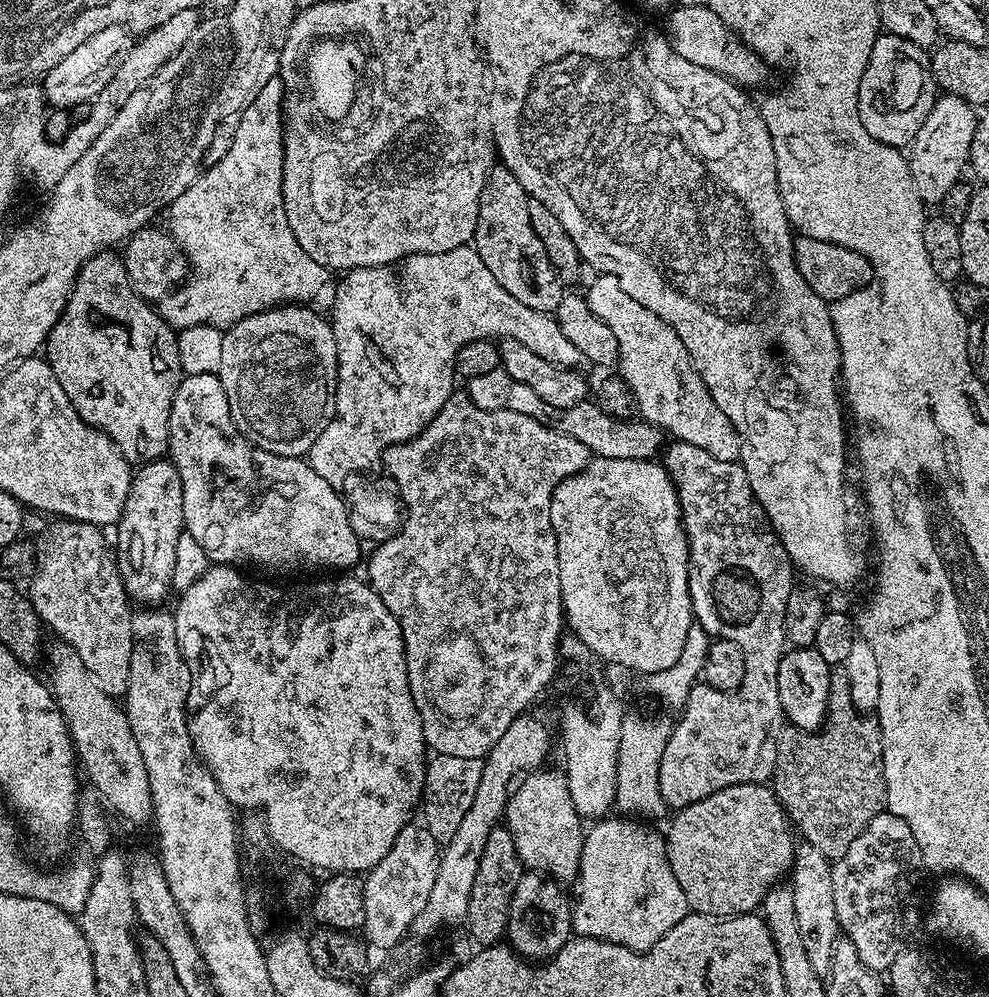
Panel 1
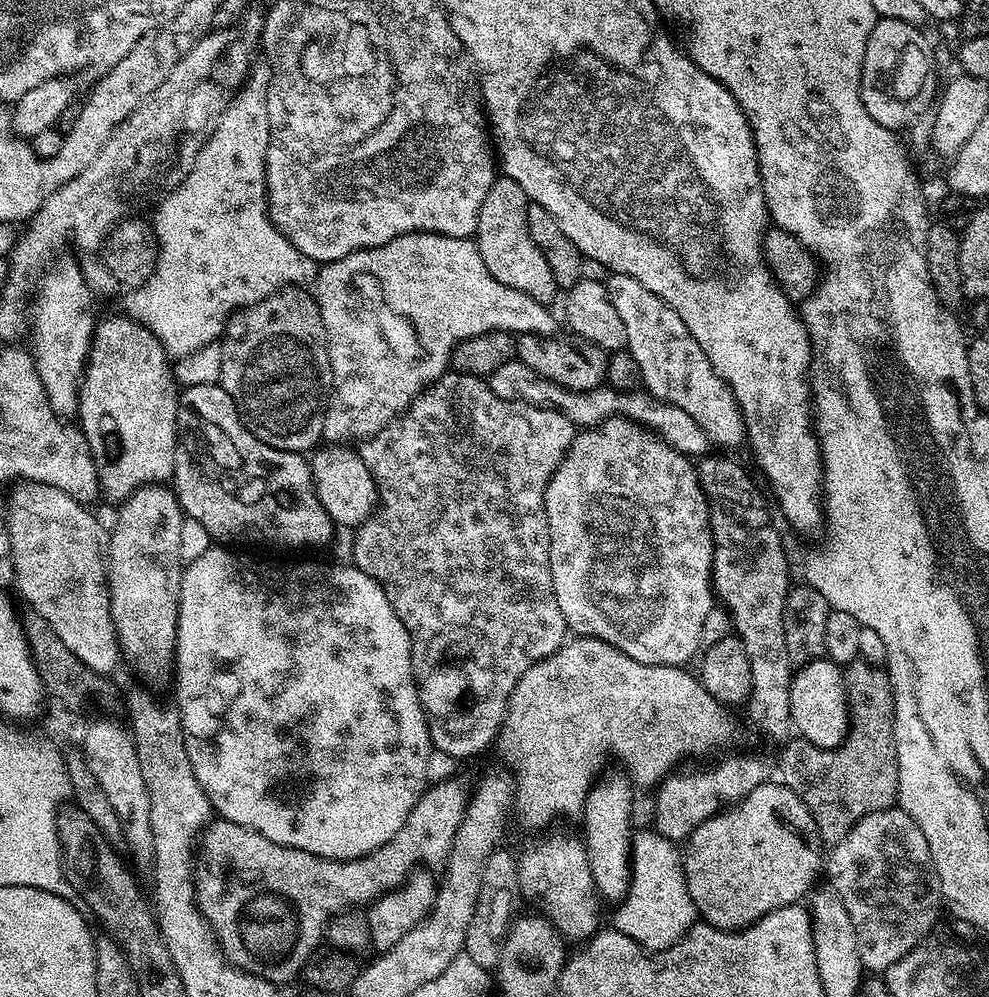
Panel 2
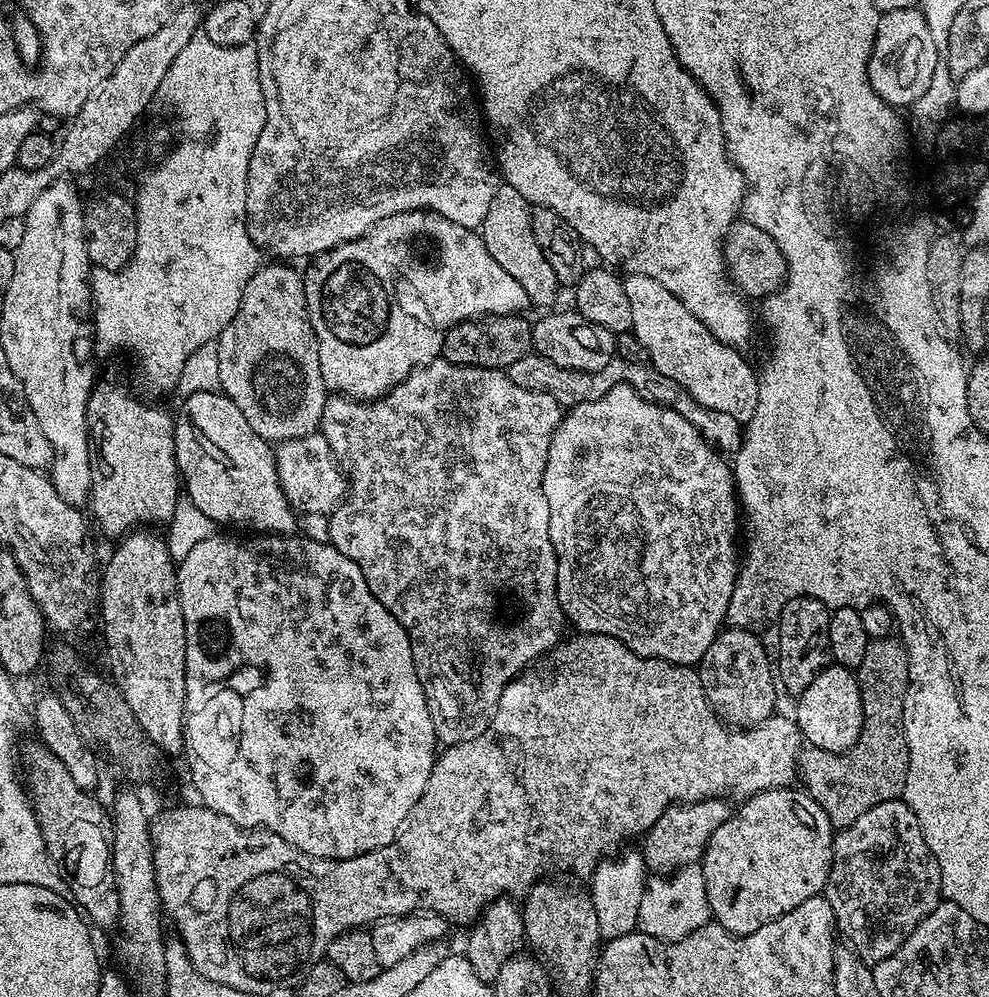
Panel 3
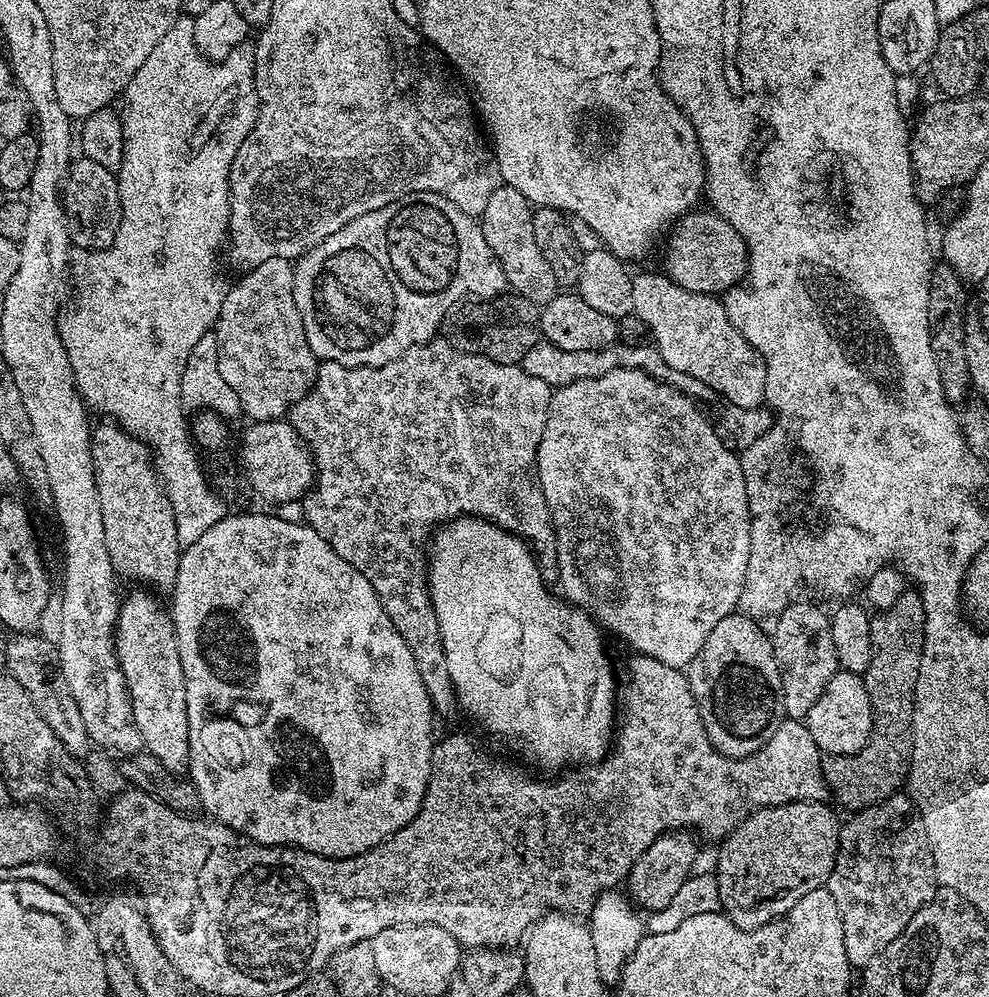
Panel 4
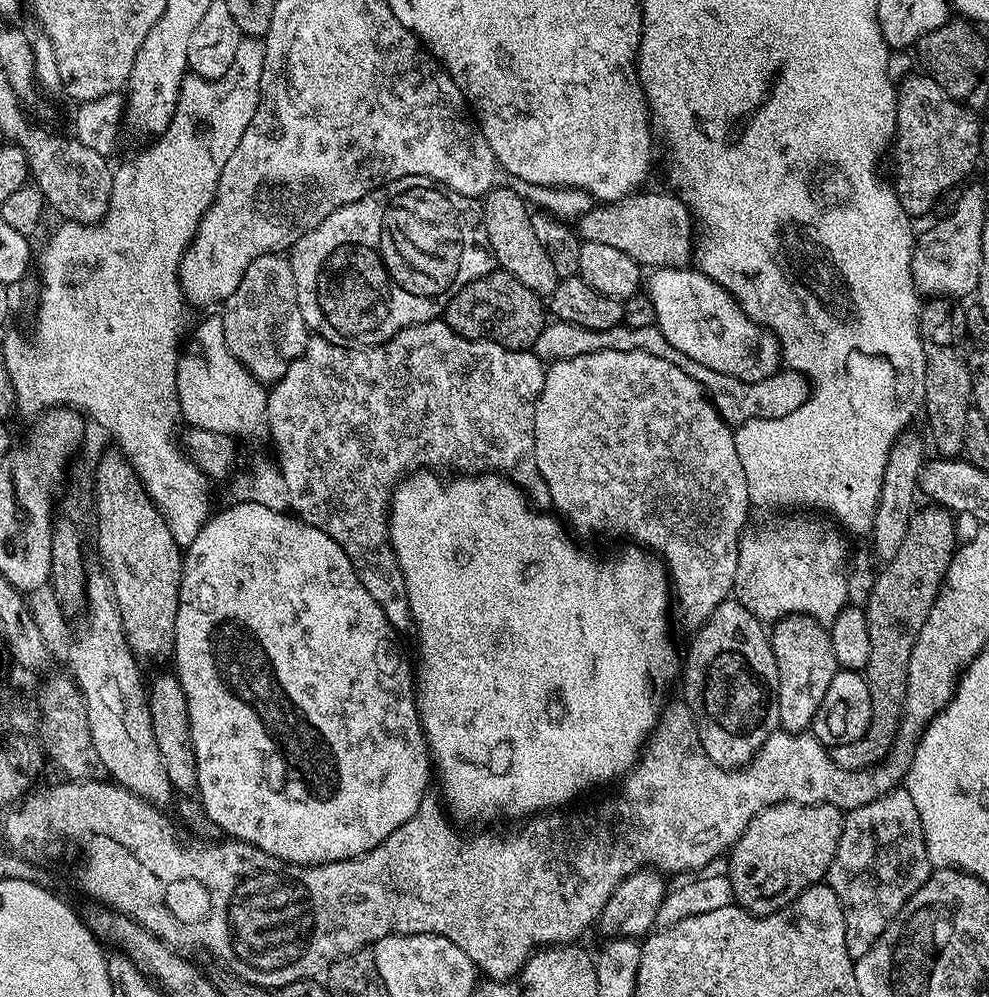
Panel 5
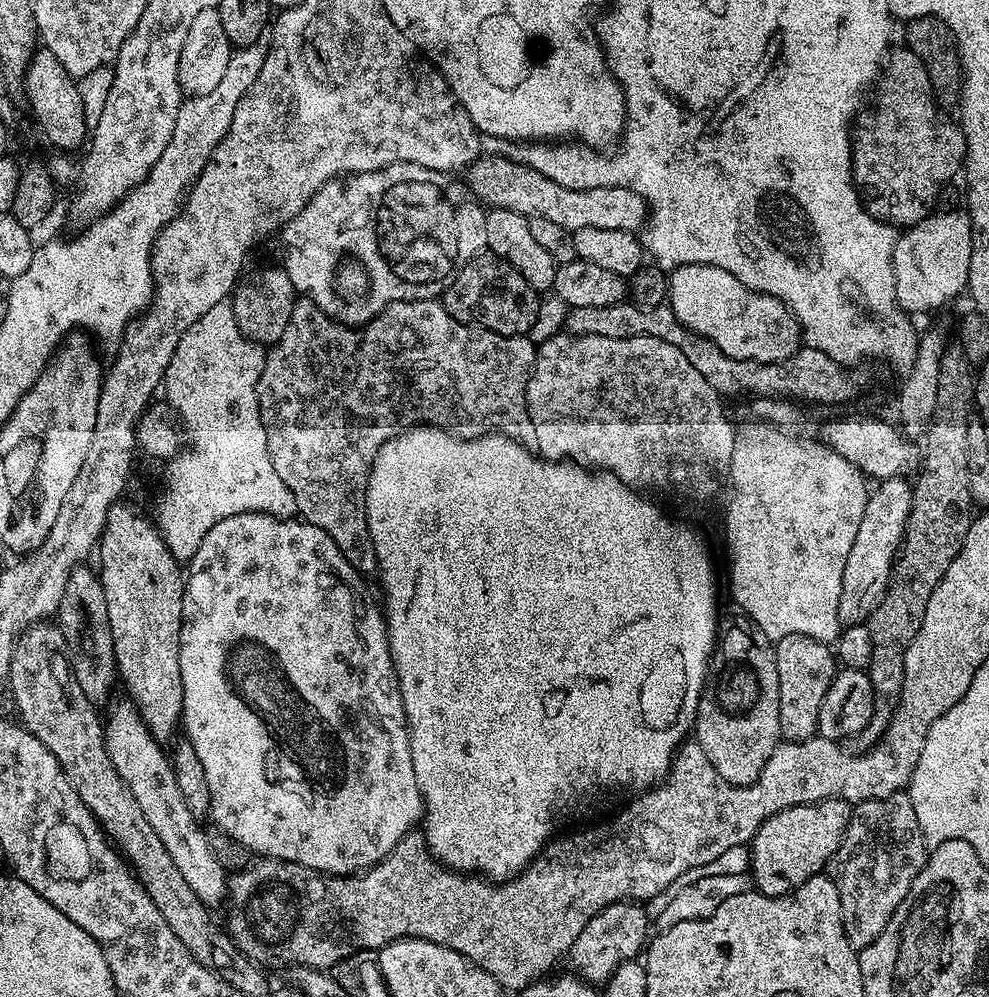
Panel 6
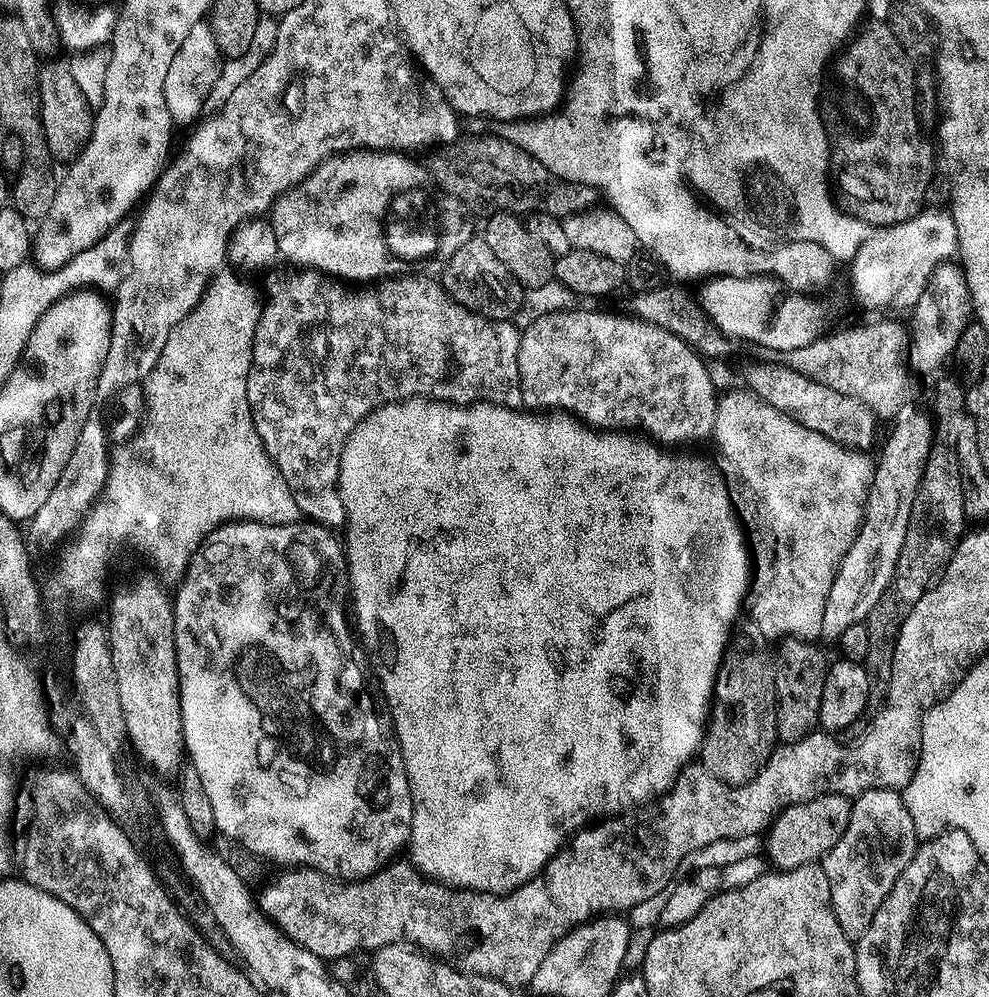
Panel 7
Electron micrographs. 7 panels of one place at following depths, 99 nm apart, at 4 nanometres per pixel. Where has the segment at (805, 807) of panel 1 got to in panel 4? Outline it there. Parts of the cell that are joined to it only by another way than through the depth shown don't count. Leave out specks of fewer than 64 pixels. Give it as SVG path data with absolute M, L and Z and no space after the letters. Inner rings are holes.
M905 590L889 608L877 611L870 622L870 666L864 671L866 694L870 694L872 729L870 738L858 754L849 756L825 755L822 760L824 780L828 784L831 799L837 800L848 810L859 810L880 804L886 798L897 795L905 787L908 768L912 765L912 706L916 702L916 679L920 673L920 660L924 656L924 611L920 593Z

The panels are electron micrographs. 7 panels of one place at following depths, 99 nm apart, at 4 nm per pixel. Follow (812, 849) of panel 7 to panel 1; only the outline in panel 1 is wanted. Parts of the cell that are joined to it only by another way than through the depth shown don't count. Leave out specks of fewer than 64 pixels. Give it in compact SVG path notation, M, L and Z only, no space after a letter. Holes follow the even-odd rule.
M767 783L726 786L710 794L710 798L702 798L679 809L673 816L676 817L666 831L668 861L670 870L674 870L674 878L678 878L678 886L682 886L682 894L686 894L691 911L721 918L755 913L761 907L764 895L777 887L783 876L785 879L791 873L798 855L794 825Z

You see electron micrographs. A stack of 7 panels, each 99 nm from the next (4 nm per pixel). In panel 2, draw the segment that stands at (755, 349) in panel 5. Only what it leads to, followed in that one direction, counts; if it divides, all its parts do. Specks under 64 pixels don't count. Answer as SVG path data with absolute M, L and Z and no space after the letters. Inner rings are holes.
M621 272L611 273L607 278L606 287L612 296L614 310L618 310L618 318L626 325L626 352L632 355L646 391L656 400L686 410L686 414L706 430L713 445L721 444L724 450L743 445L746 440L744 419L738 402L728 383L716 373L714 366L710 366L710 358L702 354L702 346L698 346L690 330L686 330L686 322L682 322L662 298L650 294L642 282Z

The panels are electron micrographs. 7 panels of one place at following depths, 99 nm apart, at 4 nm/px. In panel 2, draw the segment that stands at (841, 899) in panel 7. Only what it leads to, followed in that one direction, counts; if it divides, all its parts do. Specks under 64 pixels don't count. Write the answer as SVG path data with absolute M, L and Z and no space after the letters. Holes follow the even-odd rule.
M893 806L886 810L878 810L874 814L866 814L866 818L862 818L857 822L837 844L831 845L829 852L832 853L829 856L827 853L826 856L827 883L836 891L838 898L842 898L842 906L846 906L846 914L850 914L850 923L853 924L854 934L858 938L860 961L862 961L865 969L869 973L883 974L888 971L890 966L894 966L894 962L898 962L898 958L910 954L910 950L914 950L914 946L921 944L941 919L942 901L940 898L940 879L930 858L930 846L926 846L926 834L922 834L922 830L918 830L918 822L914 822L914 818L910 818L910 814L906 814L903 808Z

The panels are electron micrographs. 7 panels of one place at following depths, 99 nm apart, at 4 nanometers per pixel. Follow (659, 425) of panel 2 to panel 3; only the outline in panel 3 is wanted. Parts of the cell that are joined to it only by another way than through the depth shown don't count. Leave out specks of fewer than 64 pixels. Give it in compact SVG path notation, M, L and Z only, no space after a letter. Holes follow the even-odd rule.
M529 354L518 359L518 362L514 362L506 371L510 382L515 382L518 386L526 386L526 390L550 394L565 409L578 406L582 402L594 402L594 398L602 398L602 394L606 394L606 390L614 390L614 386L619 384L631 384L633 390L642 398L674 410L682 418L686 418L686 422L694 425L701 424L705 440L717 452L721 454L735 454L737 452L742 439L742 428L736 421L721 412L702 411L699 402L690 393L682 390L670 378L666 378L660 371L647 363L641 362L641 364L632 365L630 361L620 359L612 359L609 364L602 366L602 370L597 372L575 372L574 370L566 370L562 366L554 366L554 362L541 356Z

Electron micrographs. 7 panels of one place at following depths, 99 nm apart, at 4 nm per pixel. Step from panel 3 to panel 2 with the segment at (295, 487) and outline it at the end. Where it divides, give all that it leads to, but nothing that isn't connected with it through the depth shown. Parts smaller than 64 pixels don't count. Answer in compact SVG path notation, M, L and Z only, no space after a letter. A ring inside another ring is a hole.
M324 446L315 453L316 457L311 457L312 480L316 483L316 493L322 502L324 509L330 514L333 525L349 530L355 530L376 511L378 507L378 493L376 491L376 480L372 477L371 470L366 466L366 462L360 456L359 451L350 449L348 446Z

